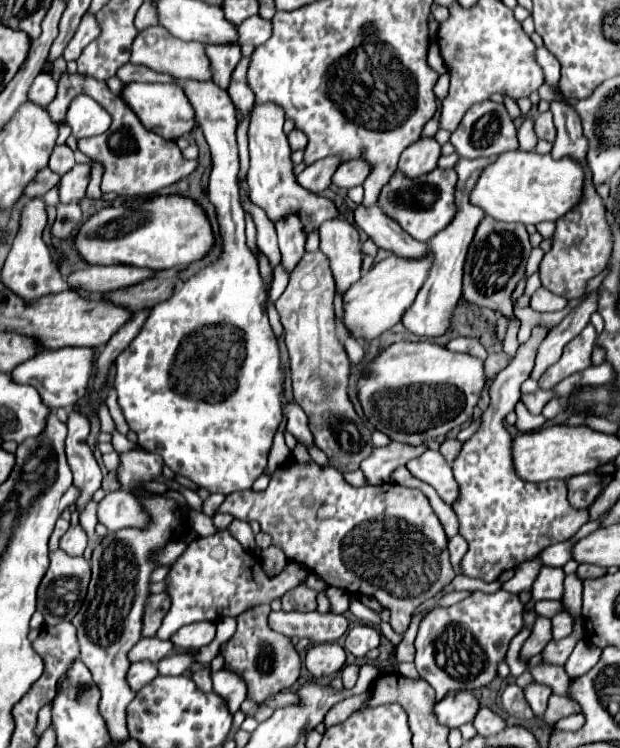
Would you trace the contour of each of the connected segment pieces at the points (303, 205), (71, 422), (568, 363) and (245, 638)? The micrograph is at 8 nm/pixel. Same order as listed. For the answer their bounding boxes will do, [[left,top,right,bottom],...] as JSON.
[[247,104,341,234],[67,410,101,514],[539,324,597,390],[221,604,299,704]]

